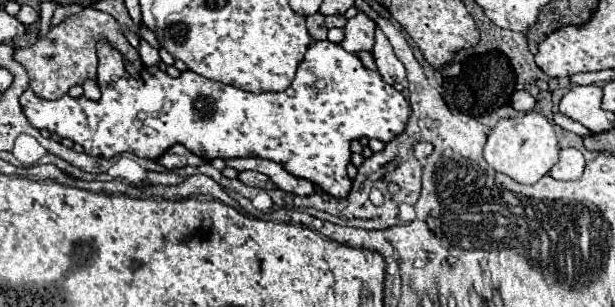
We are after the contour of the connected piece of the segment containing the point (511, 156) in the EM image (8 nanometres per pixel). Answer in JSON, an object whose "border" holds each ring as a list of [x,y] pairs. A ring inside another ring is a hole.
{"border":[[[538,111],[522,113],[520,117],[506,117],[500,119],[498,125],[490,131],[488,143],[484,147],[484,159],[494,171],[500,171],[518,183],[536,183],[544,177],[554,163],[558,161],[558,139],[554,133],[552,123]]]}

